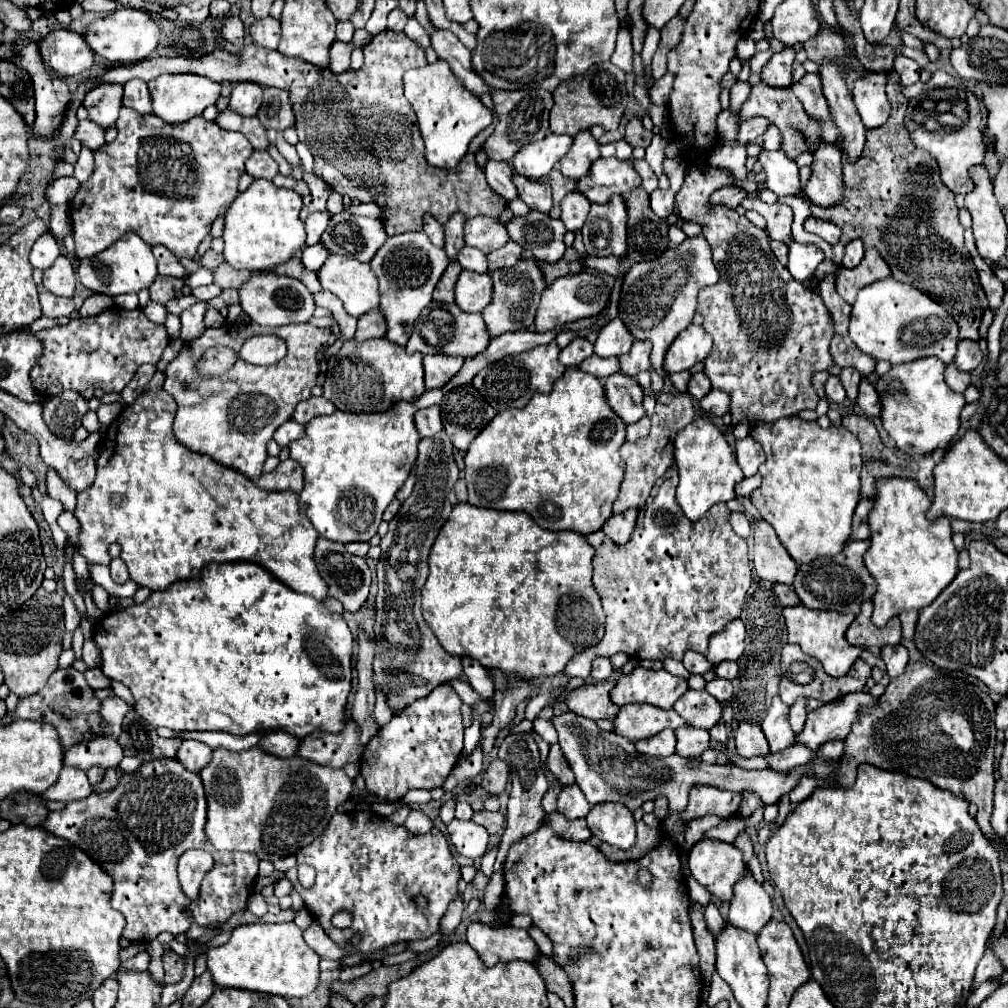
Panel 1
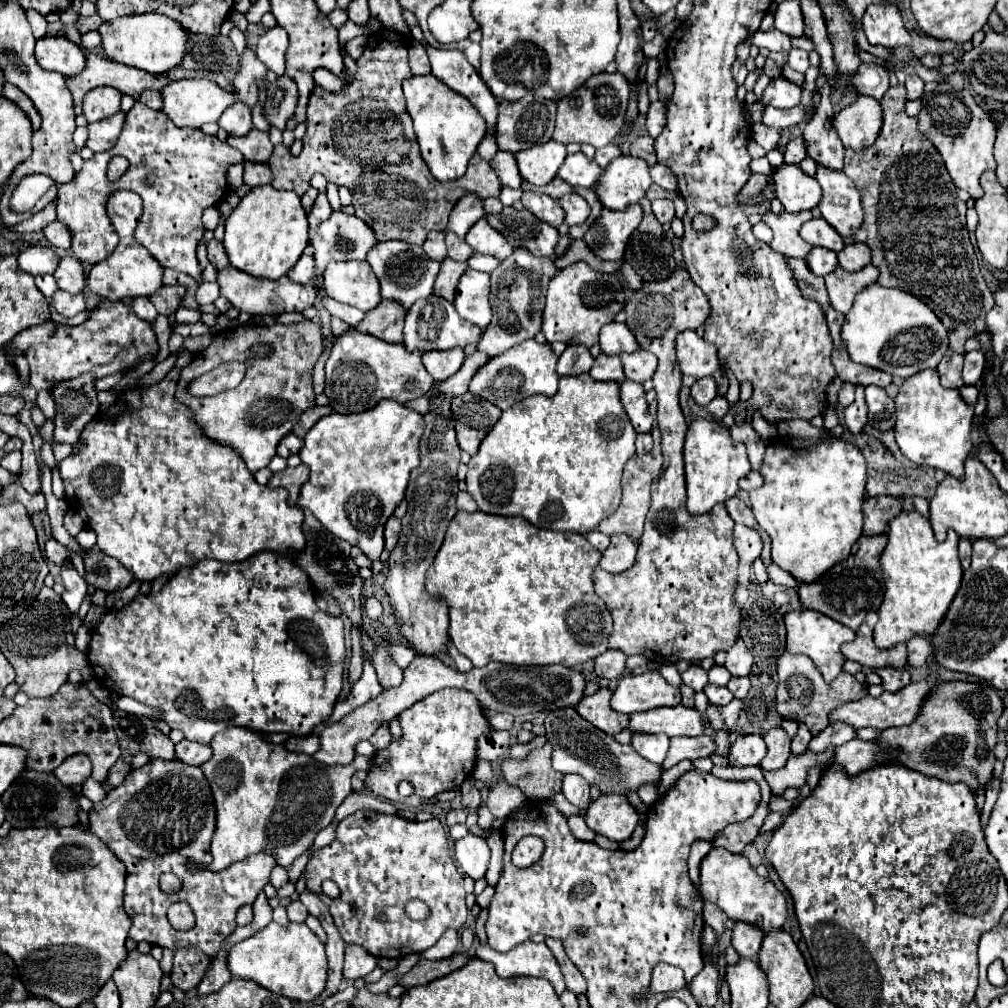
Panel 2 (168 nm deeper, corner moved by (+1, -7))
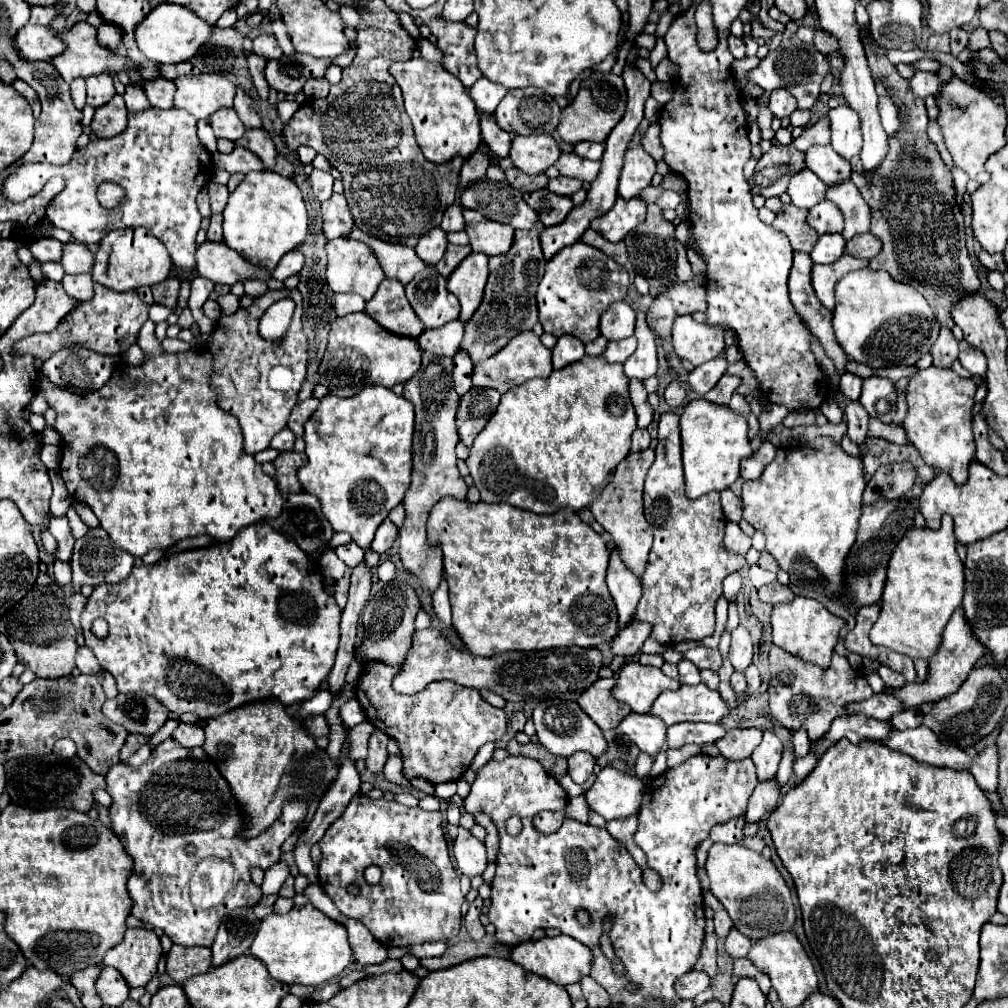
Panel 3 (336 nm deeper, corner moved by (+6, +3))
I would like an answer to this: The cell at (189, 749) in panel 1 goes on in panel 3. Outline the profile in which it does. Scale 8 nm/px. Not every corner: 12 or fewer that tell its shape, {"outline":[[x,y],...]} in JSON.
{"outline":[[183,724],[173,738],[185,748],[203,746],[201,724]]}

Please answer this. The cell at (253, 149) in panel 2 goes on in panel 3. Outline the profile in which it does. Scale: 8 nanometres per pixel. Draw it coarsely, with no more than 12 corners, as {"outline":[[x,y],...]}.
{"outline":[[263,128],[247,130],[235,142],[257,154],[273,170],[277,150]]}

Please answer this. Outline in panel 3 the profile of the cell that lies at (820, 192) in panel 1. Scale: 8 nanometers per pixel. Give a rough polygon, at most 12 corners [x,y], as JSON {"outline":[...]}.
{"outline":[[853,182],[827,188],[845,216],[845,240],[869,232],[871,212]]}

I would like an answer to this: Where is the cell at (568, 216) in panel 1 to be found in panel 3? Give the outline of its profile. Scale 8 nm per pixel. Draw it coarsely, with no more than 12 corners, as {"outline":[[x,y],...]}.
{"outline":[[549,178],[547,190],[573,196],[583,182],[577,178]]}

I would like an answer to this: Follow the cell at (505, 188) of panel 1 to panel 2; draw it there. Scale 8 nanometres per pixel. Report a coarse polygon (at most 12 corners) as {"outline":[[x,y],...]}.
{"outline":[[496,152],[490,166],[502,186],[520,188],[514,154]]}

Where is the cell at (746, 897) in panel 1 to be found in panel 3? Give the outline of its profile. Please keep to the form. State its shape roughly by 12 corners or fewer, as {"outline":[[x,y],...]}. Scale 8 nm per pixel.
{"outline":[[737,928],[725,938],[731,958],[745,958],[753,942]]}

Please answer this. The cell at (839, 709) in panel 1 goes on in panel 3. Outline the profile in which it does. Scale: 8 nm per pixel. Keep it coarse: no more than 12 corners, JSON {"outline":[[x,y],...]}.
{"outline":[[961,608],[945,626],[929,678],[893,692],[907,710],[957,692],[985,654]]}

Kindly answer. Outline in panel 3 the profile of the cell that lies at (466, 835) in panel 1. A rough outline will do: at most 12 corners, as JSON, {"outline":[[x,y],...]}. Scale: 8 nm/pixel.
{"outline":[[465,828],[453,844],[459,872],[469,878],[487,868],[485,844]]}

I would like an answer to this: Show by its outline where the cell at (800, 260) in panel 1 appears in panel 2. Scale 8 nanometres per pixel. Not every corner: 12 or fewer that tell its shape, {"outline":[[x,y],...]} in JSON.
{"outline":[[812,248],[806,256],[812,274],[826,276],[838,264],[832,250]]}

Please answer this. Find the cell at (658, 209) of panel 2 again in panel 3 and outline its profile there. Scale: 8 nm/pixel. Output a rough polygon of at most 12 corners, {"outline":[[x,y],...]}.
{"outline":[[663,192],[657,198],[661,210],[677,208],[681,196],[675,192]]}

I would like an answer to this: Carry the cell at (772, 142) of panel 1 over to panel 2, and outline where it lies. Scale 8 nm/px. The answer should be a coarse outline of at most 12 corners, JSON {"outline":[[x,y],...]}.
{"outline":[[790,140],[784,162],[800,164],[806,158],[802,140]]}

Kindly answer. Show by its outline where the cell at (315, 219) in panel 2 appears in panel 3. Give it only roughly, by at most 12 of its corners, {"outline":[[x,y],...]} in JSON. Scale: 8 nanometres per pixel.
{"outline":[[313,170],[311,190],[319,202],[333,194],[333,176]]}

